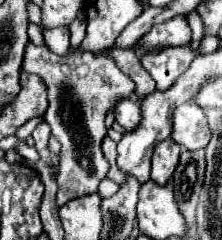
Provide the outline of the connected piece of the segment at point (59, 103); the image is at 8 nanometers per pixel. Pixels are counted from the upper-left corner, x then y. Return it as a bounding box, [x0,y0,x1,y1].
[23,44,135,208]

